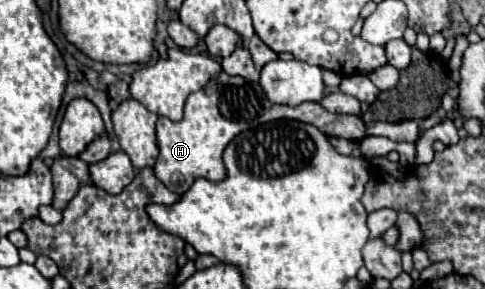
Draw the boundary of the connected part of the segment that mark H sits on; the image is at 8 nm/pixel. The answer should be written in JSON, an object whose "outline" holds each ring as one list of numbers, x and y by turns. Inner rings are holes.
{"outline":[[223,70,209,80,209,86,189,94,185,102,185,116,181,122,173,122,169,118,157,120,157,146,159,158,155,164,157,178,179,196,185,194,197,178,207,178,211,182,219,182,225,178,227,170,223,166,221,154,225,146,243,130,249,130,257,124,271,120,301,120,317,126,325,134,341,136,347,140,363,140,365,124,359,116,347,114,331,114,321,108,317,102,305,102,299,106,279,106,271,104,263,94,263,88,257,82,247,82,241,76,229,76]]}

